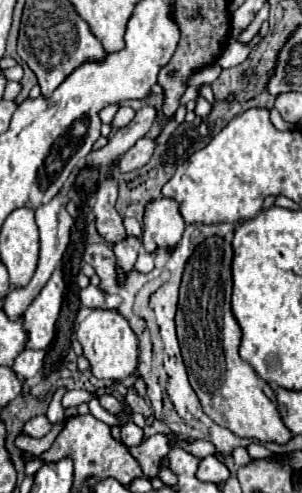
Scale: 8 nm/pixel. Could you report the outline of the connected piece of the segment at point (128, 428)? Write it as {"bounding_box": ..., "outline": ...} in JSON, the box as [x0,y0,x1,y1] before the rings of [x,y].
{"bounding_box":[121,420,143,446],"outline":[[[129,420],[123,428],[121,428],[121,440],[127,446],[139,446],[143,442],[143,428],[139,428],[133,420]]]}

